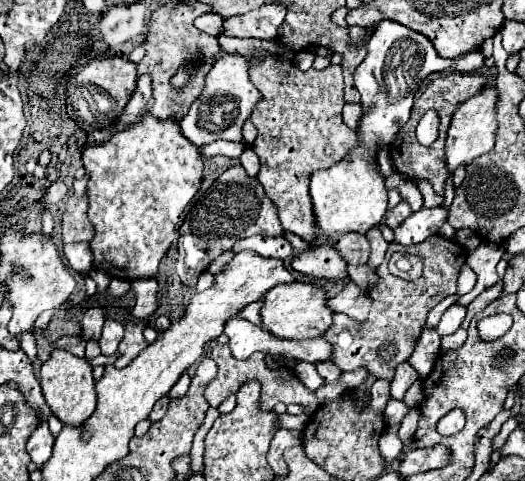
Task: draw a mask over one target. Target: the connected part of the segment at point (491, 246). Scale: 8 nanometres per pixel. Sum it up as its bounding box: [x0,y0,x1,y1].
[457,241,505,307]

